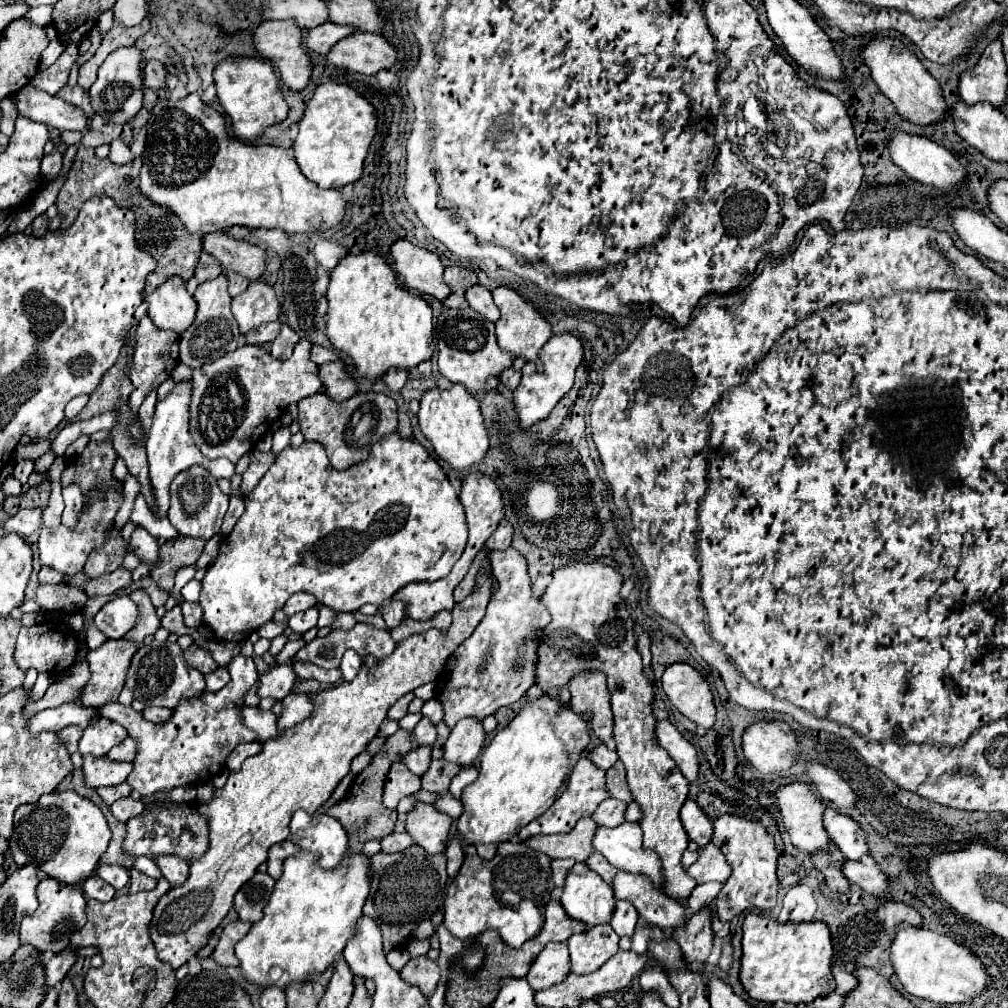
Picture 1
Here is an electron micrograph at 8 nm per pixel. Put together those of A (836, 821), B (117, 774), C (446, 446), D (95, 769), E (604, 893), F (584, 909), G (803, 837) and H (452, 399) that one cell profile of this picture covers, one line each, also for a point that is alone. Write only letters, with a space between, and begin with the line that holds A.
A
B D
C H
E F
G

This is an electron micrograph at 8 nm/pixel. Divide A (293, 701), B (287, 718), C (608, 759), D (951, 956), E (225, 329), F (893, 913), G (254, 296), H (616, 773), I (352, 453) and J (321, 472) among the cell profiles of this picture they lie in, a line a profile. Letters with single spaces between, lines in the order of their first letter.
A B
C
D
E
F
G
H
I
J

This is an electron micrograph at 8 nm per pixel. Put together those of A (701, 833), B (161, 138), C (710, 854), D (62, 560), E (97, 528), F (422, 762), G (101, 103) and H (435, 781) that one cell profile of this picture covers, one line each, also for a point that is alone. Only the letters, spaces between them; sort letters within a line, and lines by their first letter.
A
B
C
D E
F
G
H

